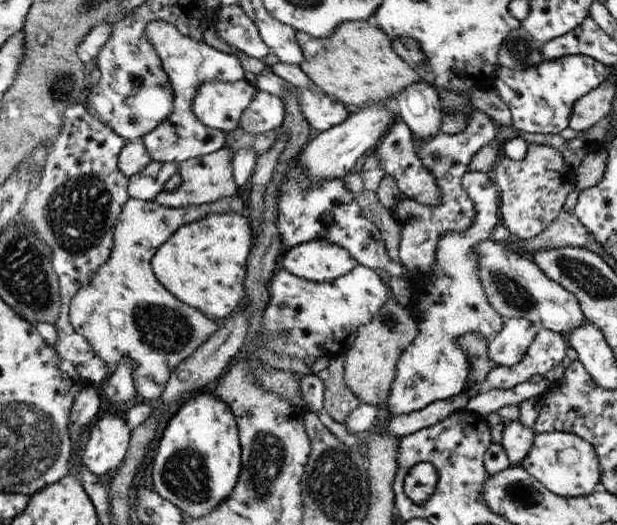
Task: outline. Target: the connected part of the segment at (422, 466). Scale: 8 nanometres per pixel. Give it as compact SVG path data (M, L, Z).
M418 462L408 470L403 491L416 504L424 504L435 491L438 474L431 462Z

